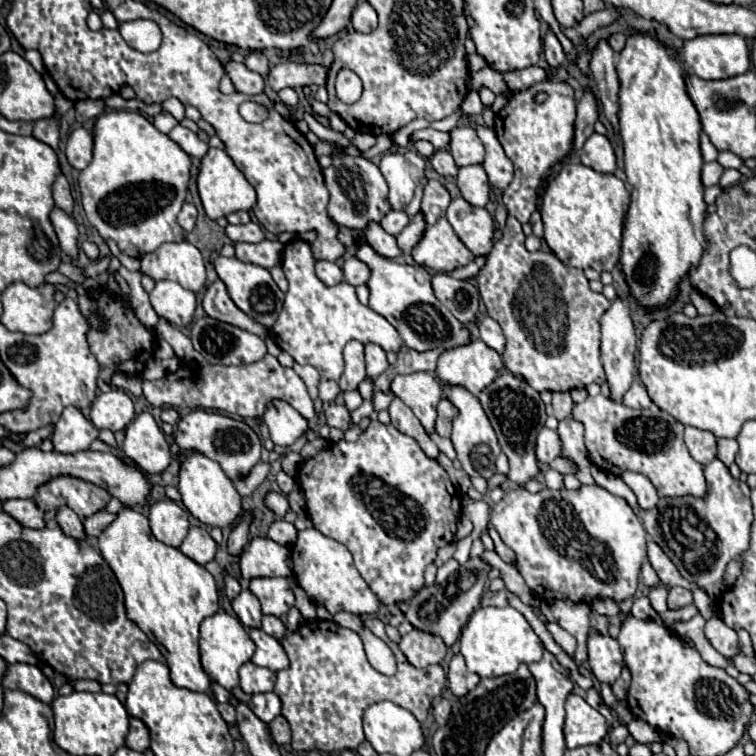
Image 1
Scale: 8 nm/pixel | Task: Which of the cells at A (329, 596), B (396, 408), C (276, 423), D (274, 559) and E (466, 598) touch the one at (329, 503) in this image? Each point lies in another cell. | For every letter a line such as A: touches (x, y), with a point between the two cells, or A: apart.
A: touches (353, 563)
B: touches (413, 439)
C: apart
D: apart
E: touches (415, 594)

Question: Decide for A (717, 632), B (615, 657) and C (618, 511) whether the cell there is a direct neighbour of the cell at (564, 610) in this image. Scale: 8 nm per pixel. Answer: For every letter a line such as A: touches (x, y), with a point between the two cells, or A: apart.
A: apart
B: touches (586, 648)
C: touches (567, 599)

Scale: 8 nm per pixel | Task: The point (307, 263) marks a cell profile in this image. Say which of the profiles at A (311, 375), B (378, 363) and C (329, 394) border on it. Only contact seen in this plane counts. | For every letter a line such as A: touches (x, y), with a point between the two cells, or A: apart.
A: touches (312, 366)
B: touches (376, 344)
C: touches (330, 379)

